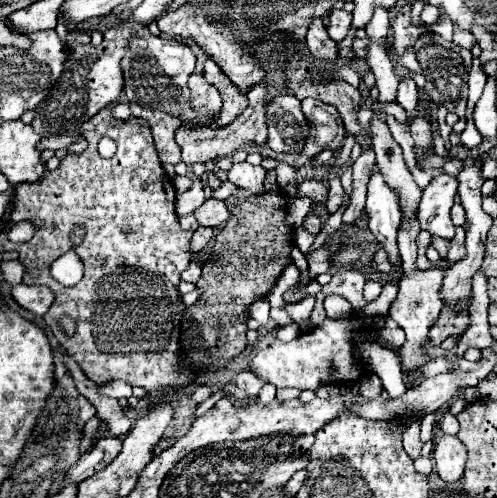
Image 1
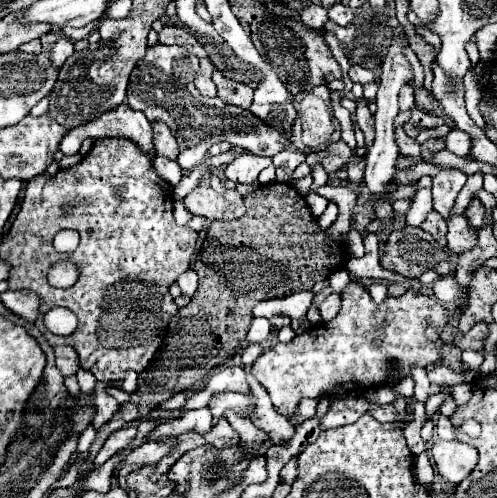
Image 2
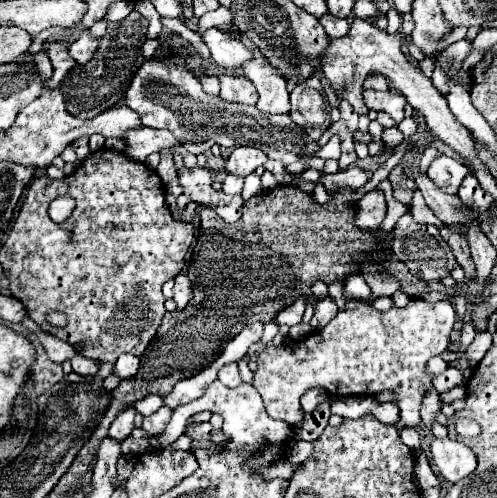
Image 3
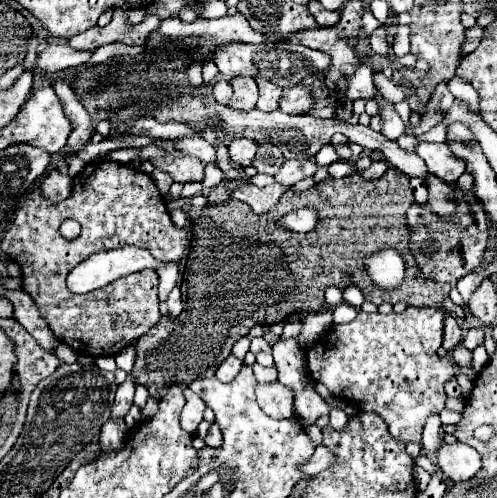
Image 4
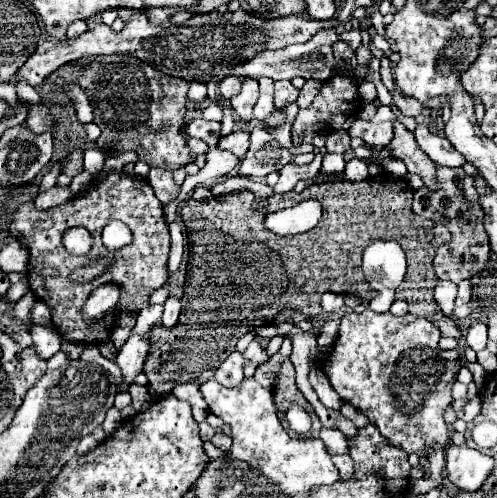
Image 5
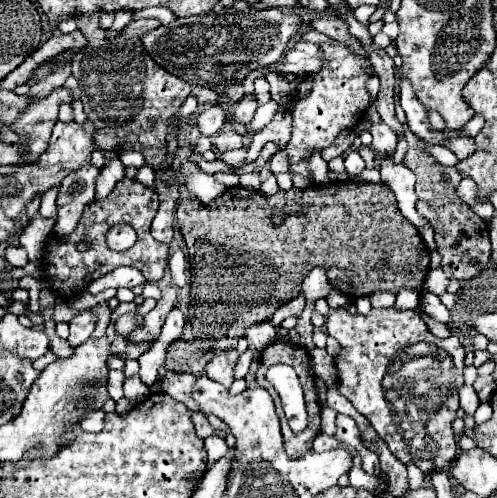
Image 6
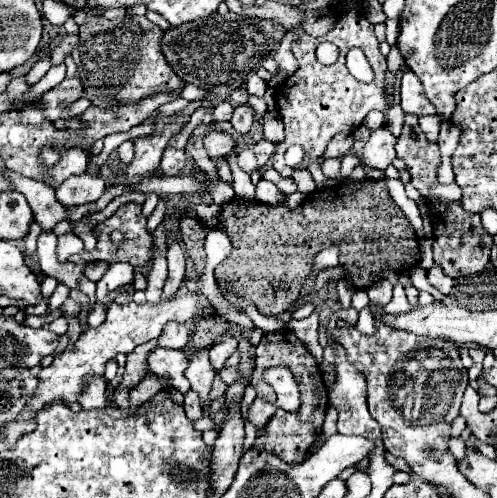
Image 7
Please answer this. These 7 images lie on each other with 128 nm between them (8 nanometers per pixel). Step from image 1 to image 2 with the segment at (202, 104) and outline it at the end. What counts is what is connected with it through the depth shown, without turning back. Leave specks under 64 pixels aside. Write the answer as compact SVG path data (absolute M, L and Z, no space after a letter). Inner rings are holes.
M196 42L196 56L200 58L200 70L196 72L196 88L200 90L202 96L216 96L216 84L212 82L212 72L214 72L214 64L208 58L208 52Z

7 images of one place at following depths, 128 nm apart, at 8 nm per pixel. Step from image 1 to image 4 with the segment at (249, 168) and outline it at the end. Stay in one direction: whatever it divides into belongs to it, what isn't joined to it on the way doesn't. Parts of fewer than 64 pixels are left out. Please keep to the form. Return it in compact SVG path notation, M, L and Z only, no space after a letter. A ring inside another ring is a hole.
M234 138L228 144L228 152L230 152L230 160L234 164L248 166L256 154L256 142L252 142L248 138Z

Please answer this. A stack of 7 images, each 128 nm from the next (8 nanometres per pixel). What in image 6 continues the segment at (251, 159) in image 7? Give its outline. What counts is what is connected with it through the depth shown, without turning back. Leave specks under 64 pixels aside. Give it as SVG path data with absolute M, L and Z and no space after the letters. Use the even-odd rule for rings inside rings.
M246 148L224 152L224 154L220 156L220 160L224 160L226 164L230 164L230 166L234 166L234 168L240 168L240 166L246 162Z

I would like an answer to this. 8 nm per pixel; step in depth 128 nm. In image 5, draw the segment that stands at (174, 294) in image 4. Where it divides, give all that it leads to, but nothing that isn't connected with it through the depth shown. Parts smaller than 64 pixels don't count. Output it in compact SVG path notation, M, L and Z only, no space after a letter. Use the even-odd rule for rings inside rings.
M170 296L170 298L164 302L164 314L162 314L162 324L164 324L164 328L172 328L172 326L178 324L180 310L182 310L180 300L176 300L176 298Z

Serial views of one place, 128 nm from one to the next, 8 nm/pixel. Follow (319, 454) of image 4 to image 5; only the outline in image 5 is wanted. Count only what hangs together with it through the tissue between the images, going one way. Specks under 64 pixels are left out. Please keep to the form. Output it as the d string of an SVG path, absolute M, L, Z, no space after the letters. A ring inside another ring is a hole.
M331 455L335 466L339 470L340 479L345 482L354 474L353 460L349 455Z

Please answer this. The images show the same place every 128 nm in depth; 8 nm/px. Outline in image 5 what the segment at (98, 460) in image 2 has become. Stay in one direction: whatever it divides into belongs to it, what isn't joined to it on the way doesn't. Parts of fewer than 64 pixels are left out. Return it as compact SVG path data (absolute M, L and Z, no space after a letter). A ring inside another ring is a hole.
M132 334L124 344L122 348L118 350L116 354L116 364L120 366L122 370L122 376L124 376L124 382L126 386L134 382L136 374L142 372L142 366L144 366L144 360L148 356L148 336L138 336L138 334Z

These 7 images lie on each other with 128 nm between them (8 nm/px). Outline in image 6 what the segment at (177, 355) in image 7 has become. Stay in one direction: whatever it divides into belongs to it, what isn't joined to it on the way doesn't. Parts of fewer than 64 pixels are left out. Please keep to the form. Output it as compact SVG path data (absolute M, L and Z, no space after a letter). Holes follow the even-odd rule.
M168 370L160 382L162 392L170 394L174 400L184 402L190 410L198 410L198 404L192 400L192 384L194 384L194 376L190 372L172 372Z

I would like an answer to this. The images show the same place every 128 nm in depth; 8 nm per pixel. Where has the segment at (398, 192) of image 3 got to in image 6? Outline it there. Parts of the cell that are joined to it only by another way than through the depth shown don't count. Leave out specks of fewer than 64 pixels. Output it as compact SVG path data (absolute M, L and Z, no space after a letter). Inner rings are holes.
M332 182L326 186L312 186L302 192L280 192L280 204L274 196L262 196L260 192L246 190L240 186L228 188L212 204L198 204L198 200L182 200L176 208L176 220L184 242L188 246L190 274L192 274L192 294L190 294L190 312L182 338L168 348L166 364L160 370L160 378L166 370L192 372L200 376L210 358L222 350L236 348L236 340L242 336L242 330L256 322L266 322L272 314L288 300L300 294L304 276L314 266L326 266L330 284L342 294L370 296L378 290L398 292L402 286L422 288L422 276L428 274L430 254L424 246L422 236L416 226L408 222L392 196L392 190L386 184L372 182ZM282 214L284 222L280 226L272 224L272 216Z

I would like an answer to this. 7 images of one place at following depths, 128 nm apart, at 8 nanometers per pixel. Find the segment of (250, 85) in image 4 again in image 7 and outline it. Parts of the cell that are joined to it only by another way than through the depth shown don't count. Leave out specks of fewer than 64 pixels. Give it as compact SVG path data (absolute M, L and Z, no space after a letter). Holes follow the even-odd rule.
M242 104L242 106L238 106L238 108L234 110L234 116L232 116L232 120L230 120L232 128L234 128L238 134L242 134L242 136L250 132L250 128L252 128L252 122L254 122L254 112L252 112L252 108L250 108L248 104Z

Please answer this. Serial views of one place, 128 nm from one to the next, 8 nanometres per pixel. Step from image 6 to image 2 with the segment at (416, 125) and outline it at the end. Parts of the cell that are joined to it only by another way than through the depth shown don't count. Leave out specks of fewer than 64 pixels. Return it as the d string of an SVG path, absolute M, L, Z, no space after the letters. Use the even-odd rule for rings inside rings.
M442 168L432 178L432 196L434 196L434 210L448 218L448 212L460 192L460 188L466 184L466 174L458 168Z

